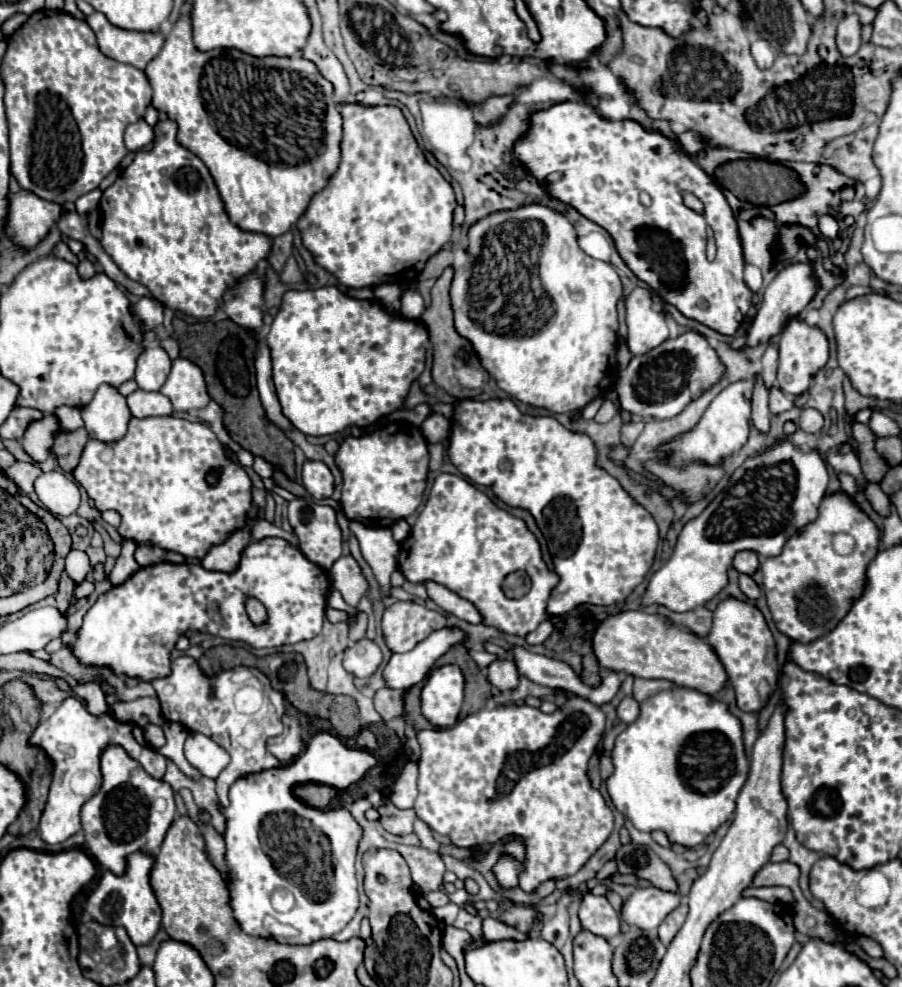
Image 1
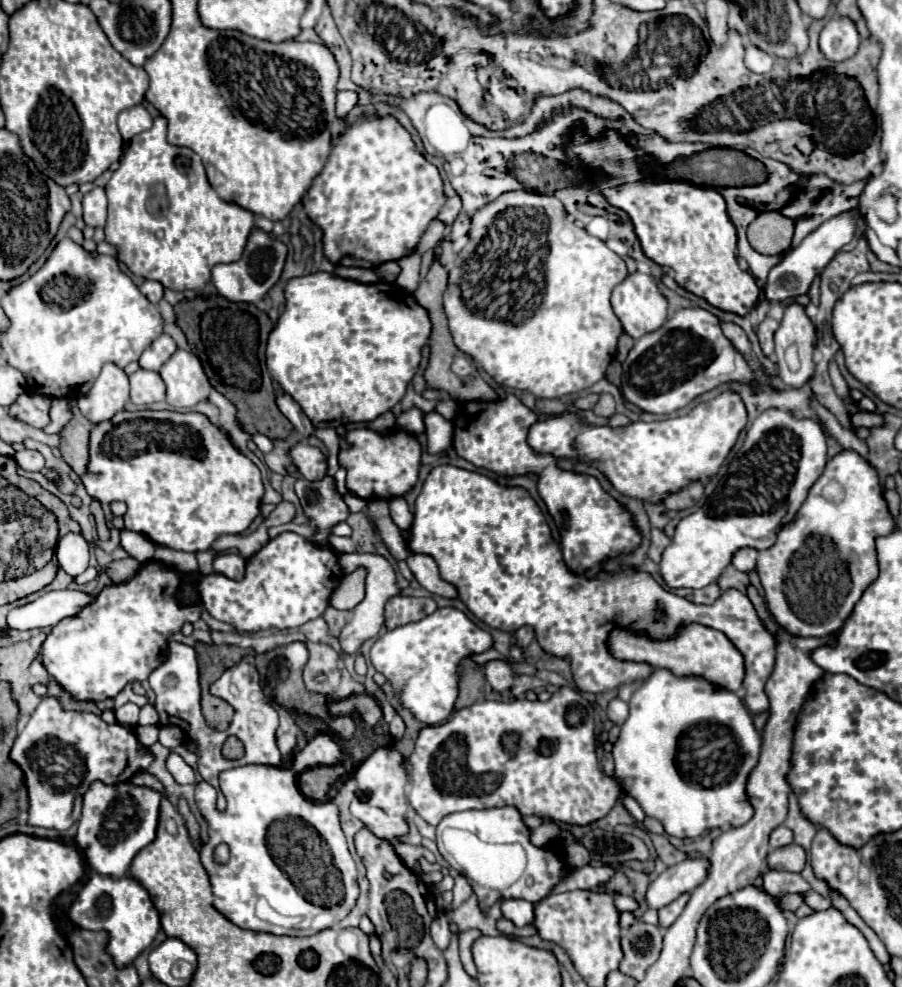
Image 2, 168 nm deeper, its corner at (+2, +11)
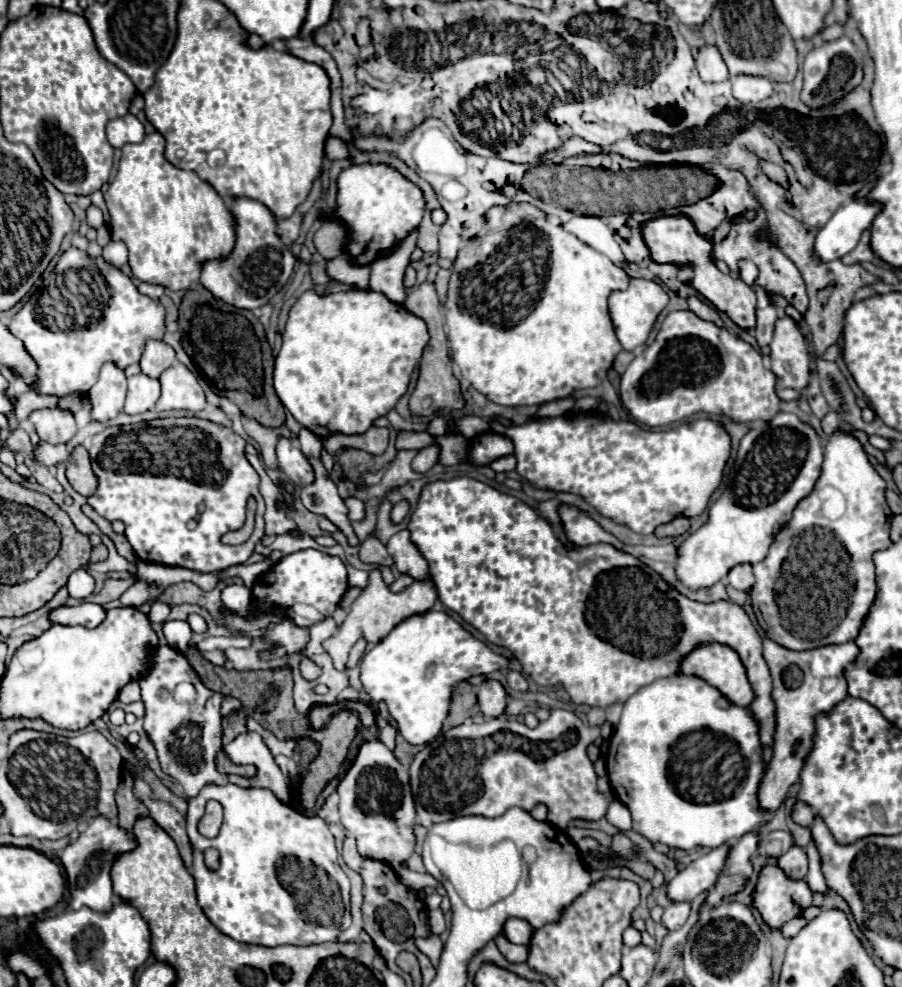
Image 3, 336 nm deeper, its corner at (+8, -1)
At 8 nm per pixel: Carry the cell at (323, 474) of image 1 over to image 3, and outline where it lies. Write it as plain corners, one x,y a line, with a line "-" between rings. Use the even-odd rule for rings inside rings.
280,436
278,446
276,446
276,456
278,456
280,472
284,474
282,484
284,484
286,490
292,490
294,482
300,484
300,486
306,486
306,484
314,482
312,466
308,464
306,456
300,450
292,448
292,442
288,438

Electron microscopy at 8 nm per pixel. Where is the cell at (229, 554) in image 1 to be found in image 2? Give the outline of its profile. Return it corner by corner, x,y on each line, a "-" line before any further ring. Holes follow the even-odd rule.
222,552
222,554
216,554
216,558
214,558
214,570
232,580
244,578
244,564
246,564
246,560
240,554

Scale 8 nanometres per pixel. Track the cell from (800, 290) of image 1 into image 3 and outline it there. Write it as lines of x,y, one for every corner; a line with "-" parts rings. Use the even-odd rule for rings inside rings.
852,198
848,204
840,206
816,236
814,252
820,260
830,262
854,250
860,234
870,228
880,208
882,206
878,202
870,202
866,198

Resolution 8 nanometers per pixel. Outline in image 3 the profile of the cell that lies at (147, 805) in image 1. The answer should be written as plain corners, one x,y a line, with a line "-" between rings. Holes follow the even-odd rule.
98,816
90,822
90,826
80,834
76,842
64,848
60,862
66,870
66,880
68,880
68,910
80,910
82,906
92,908
94,912
110,912
112,910
112,880
110,880
110,868
116,858
116,852
128,852
136,848
134,838
124,832
120,826
112,824
104,816

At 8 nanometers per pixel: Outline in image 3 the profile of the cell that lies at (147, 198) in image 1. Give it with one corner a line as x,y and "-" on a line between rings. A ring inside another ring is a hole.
158,132
146,134
140,144
124,144
122,158
114,182
104,194
110,212
112,240
122,240
130,252
130,266
136,278
150,284
164,284
170,290
190,290
200,276
202,260
224,258
230,254
236,232
234,216
218,192
194,172
180,170
164,158
164,136

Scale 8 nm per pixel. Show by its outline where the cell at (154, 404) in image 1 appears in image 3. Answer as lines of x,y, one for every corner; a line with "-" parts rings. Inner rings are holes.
136,374
128,378
128,394
124,412
126,414
142,414
154,408
156,400
160,398
160,382
146,374

